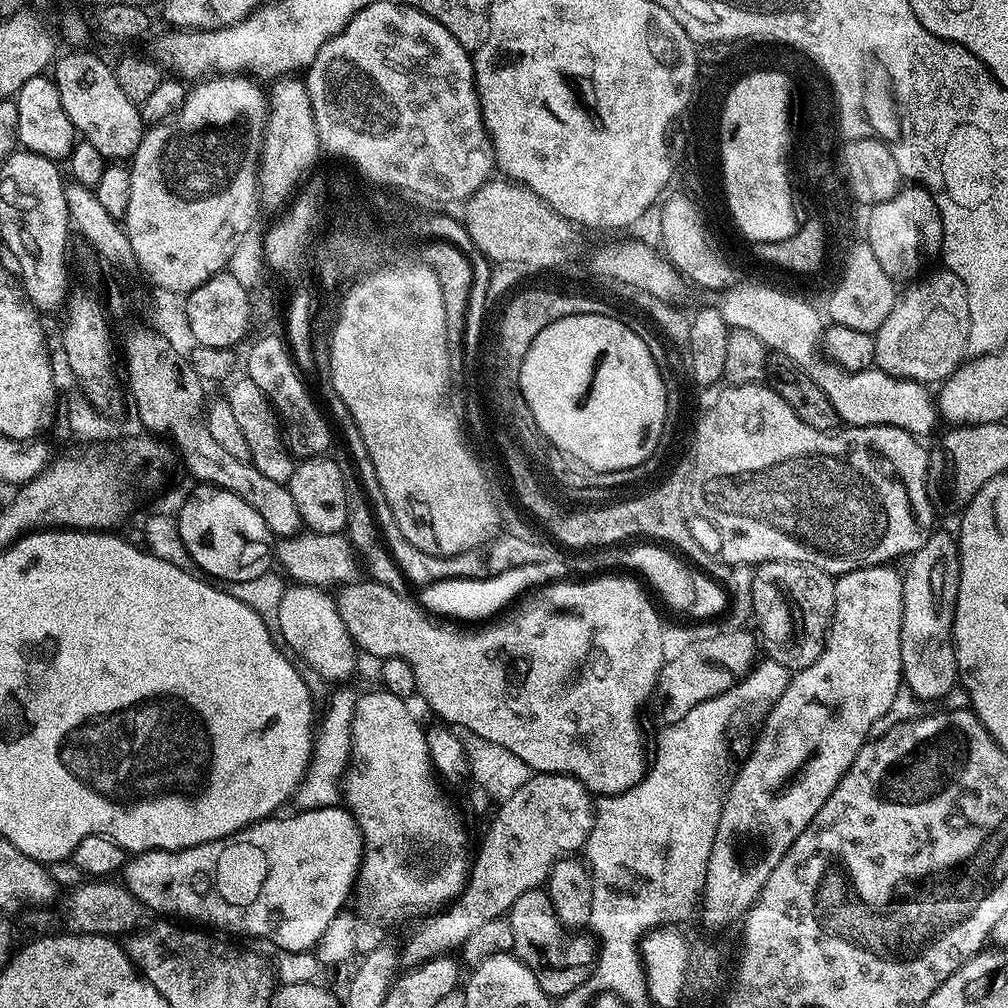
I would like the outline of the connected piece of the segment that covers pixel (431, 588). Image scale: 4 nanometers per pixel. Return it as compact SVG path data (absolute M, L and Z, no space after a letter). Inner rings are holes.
M554 558L530 563L526 566L512 567L505 573L488 579L442 579L423 585L418 602L424 610L440 618L449 618L458 622L482 622L507 609L525 590L535 589L548 583L565 579L567 564Z

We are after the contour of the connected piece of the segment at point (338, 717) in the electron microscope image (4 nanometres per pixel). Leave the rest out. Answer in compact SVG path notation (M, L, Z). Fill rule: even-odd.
M348 686L337 687L340 689L333 694L332 705L324 716L324 733L315 737L309 772L294 797L299 809L330 808L341 801L342 785L345 783L352 758L352 719L356 714L358 701L357 693L354 694L344 687Z

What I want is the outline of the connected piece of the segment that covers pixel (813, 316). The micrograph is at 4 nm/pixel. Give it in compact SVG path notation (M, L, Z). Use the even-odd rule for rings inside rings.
M739 284L723 295L724 304L719 305L729 329L740 329L756 335L768 350L781 352L790 358L828 395L837 417L845 425L853 428L894 426L917 438L924 438L927 432L935 430L938 404L923 383L892 377L875 366L861 372L848 372L826 358L822 351L826 324L811 302L800 296L791 296L780 288L767 288L764 284Z

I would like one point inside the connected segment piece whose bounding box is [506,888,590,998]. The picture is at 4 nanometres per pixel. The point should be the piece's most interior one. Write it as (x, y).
(537, 931)

